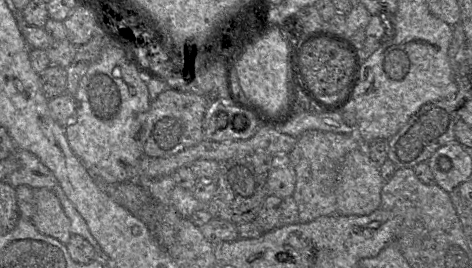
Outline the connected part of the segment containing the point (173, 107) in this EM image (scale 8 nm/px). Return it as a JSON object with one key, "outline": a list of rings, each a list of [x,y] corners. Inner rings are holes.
{"outline":[[[172,88],[162,91],[150,103],[140,131],[140,143],[144,156],[168,157],[204,140],[202,121],[211,101],[194,94]]]}

